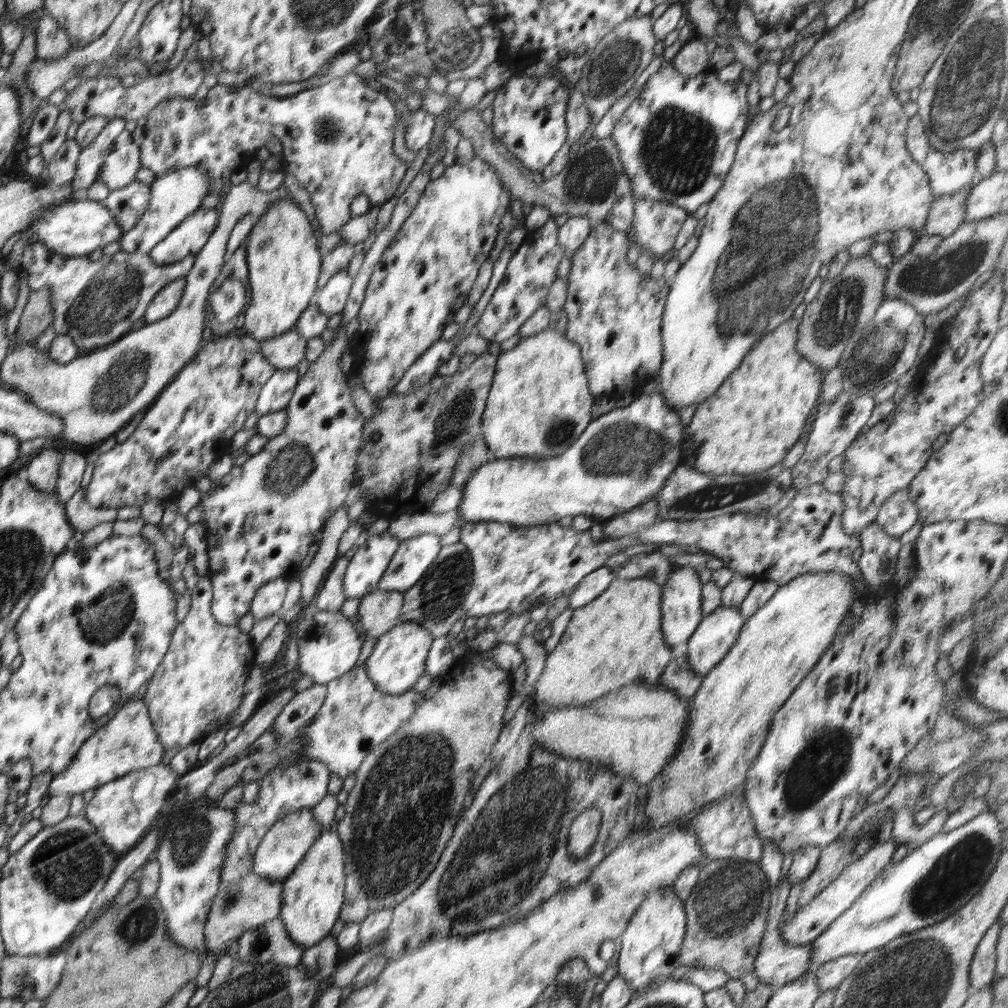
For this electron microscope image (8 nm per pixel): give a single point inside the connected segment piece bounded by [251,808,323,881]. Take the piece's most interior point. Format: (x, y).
(283, 847)

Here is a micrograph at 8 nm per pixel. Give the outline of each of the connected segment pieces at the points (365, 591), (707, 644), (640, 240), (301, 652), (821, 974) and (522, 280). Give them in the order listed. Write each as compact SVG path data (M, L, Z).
M386 529L360 544L344 570L344 600L363 599L377 589L399 543Z
M720 606L704 617L686 643L693 672L705 676L722 661L736 643L744 624L739 608L730 606Z
M643 196L634 202L632 232L628 235L630 244L640 246L644 252L652 252L658 258L666 258L690 212L669 202Z
M312 601L298 614L295 630L298 635L297 667L302 674L312 676L316 684L327 684L350 672L363 648L363 636L359 635L350 619L341 612L318 611Z
M863 953L845 954L815 969L821 994L827 990L836 989L845 978L854 972L862 957Z
M555 217L550 218L542 227L528 233L526 242L509 260L502 280L496 287L490 302L486 305L480 320L475 324L476 334L488 341L504 342L521 329L522 324L538 308L545 306L546 294L550 285L556 280L556 270L562 257L566 255L559 242L560 229L556 226Z

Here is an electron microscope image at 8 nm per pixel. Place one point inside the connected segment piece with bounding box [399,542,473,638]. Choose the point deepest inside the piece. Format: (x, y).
(437, 598)

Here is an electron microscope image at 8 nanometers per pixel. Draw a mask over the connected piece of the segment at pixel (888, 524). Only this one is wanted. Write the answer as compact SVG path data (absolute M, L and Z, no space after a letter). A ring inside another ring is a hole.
M909 487L890 495L875 516L875 522L897 540L920 519L915 502L909 497Z

